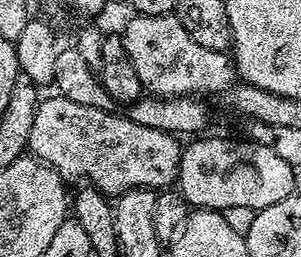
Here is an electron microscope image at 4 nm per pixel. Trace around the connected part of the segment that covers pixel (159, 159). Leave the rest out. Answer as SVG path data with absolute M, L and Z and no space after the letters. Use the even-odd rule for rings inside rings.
M45 96L36 109L28 153L45 161L64 182L87 182L109 199L131 189L163 191L177 184L182 145L173 134L142 127L116 111L82 107L82 103L51 96Z

